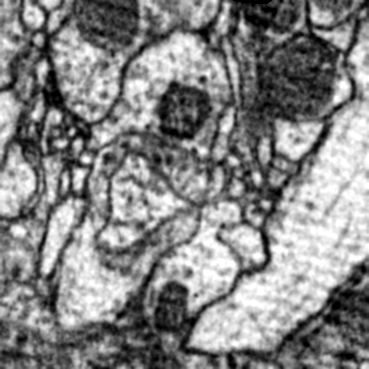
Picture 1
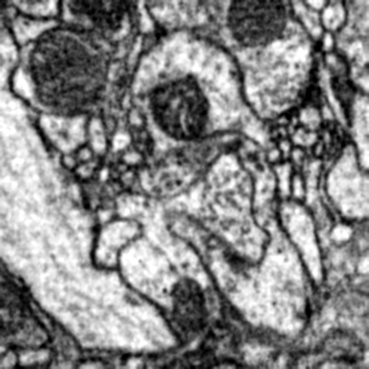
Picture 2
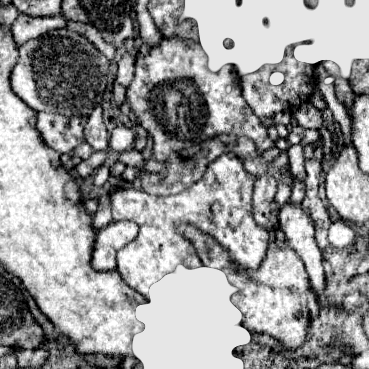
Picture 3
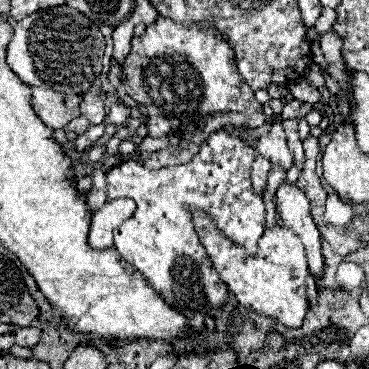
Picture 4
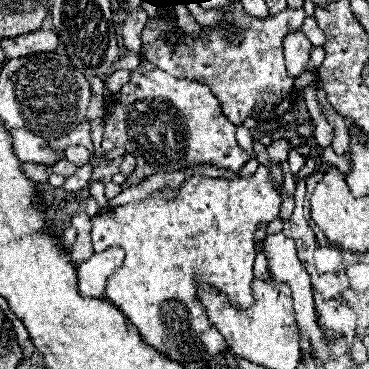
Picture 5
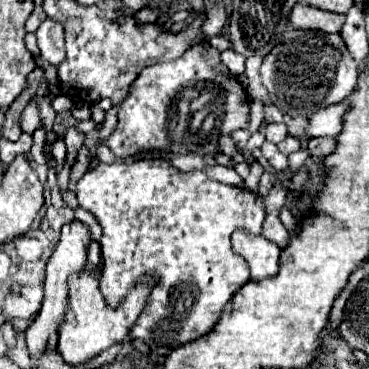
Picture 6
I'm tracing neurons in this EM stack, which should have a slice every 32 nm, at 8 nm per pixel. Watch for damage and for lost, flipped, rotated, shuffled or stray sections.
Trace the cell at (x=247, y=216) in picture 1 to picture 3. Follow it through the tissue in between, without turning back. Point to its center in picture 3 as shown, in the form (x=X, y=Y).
(x=103, y=217)

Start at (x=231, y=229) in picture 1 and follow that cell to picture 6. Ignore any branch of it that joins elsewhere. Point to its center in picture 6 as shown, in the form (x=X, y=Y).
(x=262, y=257)

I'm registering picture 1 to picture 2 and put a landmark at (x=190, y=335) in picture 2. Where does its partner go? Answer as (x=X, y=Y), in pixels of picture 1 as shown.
(x=169, y=338)

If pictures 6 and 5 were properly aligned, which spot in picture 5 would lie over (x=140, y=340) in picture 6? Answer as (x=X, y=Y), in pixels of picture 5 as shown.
(x=218, y=357)

